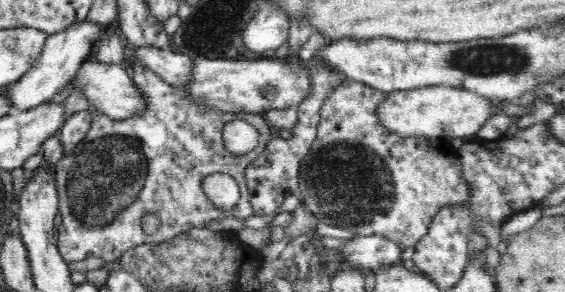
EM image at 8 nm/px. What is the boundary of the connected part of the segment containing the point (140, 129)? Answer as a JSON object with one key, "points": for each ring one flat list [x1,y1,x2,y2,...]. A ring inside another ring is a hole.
{"points":[[130,64,129,68,135,86,144,96,145,106,142,111,118,121,110,120,99,110,93,113,92,123,85,138,55,165,59,193,58,213,63,217,63,223,59,227,58,246,59,253,67,264,85,260,90,256,101,258,107,263,118,261,131,248,172,240,179,234,205,226,211,220,233,216,243,221,254,215,245,174,246,168,263,154,267,142,272,138,267,121,259,114,246,111,213,110,202,102,188,98,184,88,167,84,142,64],[232,120,249,122,259,131,257,148,245,156,235,156,225,148,222,132,225,124],[215,173,229,174,238,183,240,200,230,210,219,210,203,193,203,178],[148,212,161,221,161,226,155,234,145,234,141,227,142,218]]}

